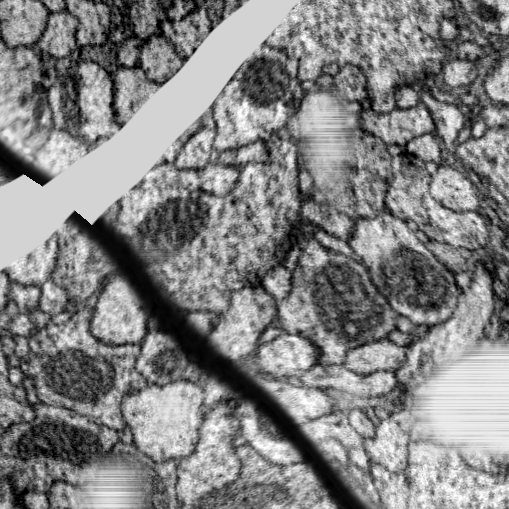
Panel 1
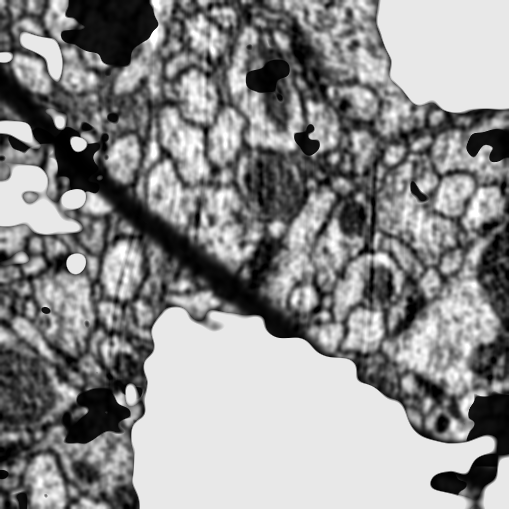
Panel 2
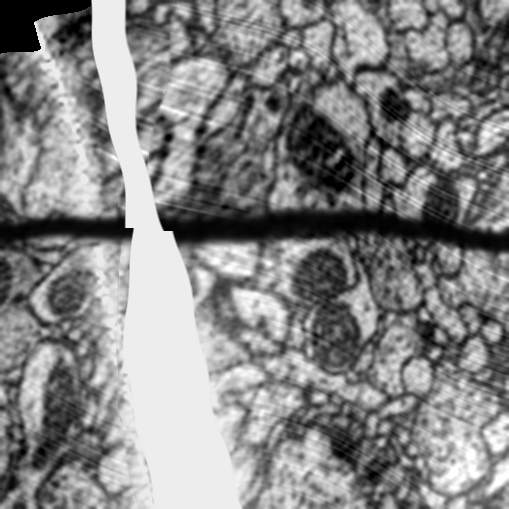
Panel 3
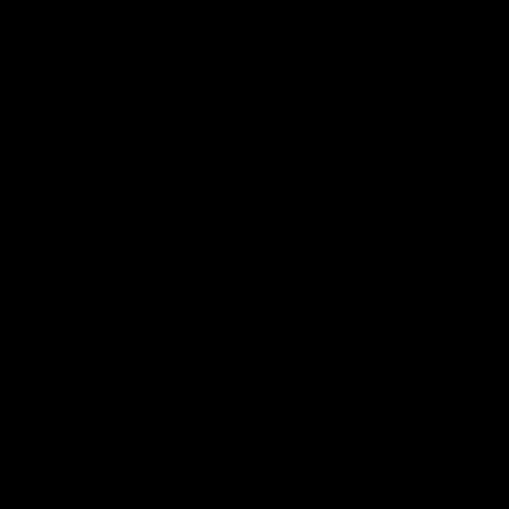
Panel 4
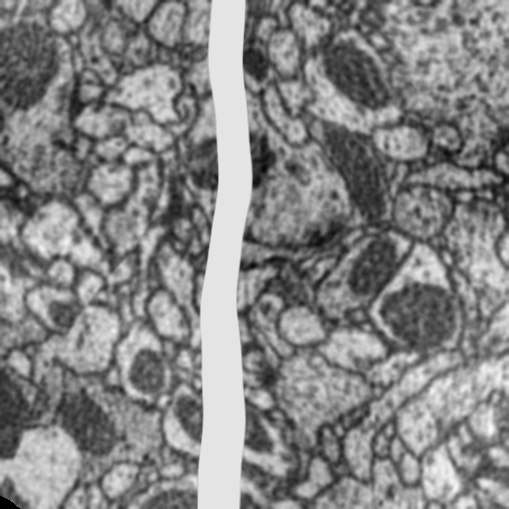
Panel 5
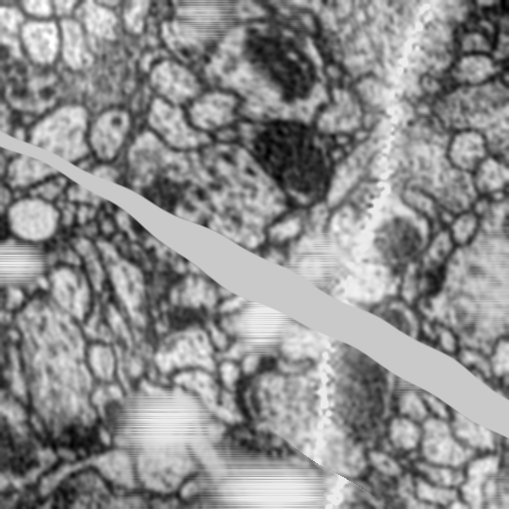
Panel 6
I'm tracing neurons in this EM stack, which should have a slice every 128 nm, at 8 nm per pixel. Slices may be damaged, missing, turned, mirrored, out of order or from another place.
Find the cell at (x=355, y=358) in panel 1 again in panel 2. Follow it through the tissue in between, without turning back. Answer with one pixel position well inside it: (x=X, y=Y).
(x=366, y=331)

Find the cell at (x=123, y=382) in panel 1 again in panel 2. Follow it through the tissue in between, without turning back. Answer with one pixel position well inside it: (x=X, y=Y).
(x=68, y=313)

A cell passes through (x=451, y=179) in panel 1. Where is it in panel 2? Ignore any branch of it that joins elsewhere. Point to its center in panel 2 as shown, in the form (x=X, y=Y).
(x=453, y=190)

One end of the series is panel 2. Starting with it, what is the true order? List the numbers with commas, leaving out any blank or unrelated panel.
2, 6, 5, 3, 1

